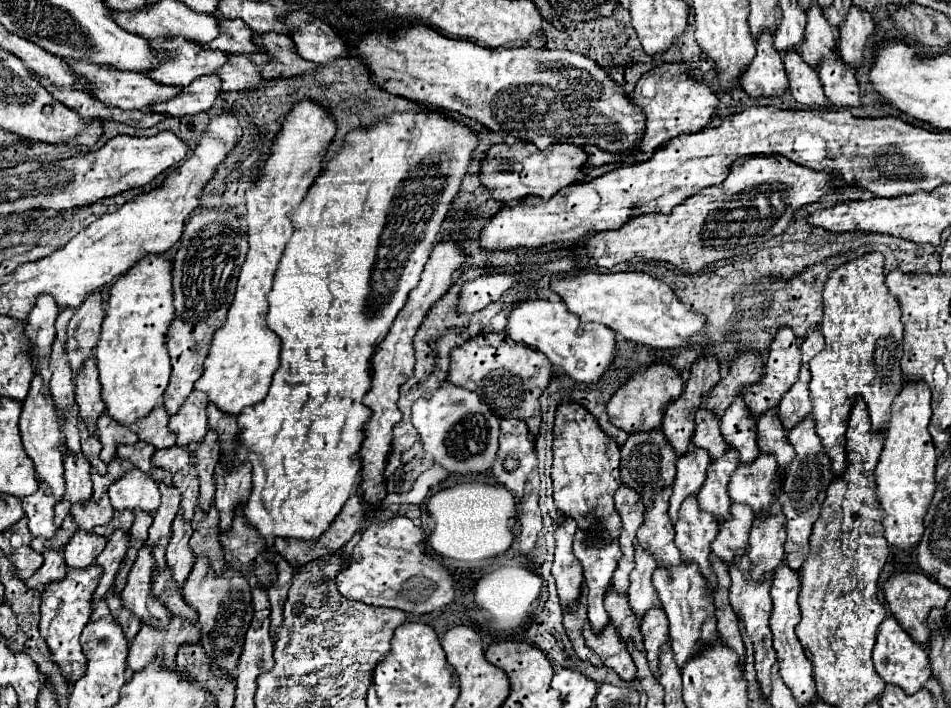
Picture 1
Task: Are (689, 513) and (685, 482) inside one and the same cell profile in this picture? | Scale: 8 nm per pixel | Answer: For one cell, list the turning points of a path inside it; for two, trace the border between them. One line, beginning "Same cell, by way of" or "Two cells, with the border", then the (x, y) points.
Two cells, with the border (673, 524), (676, 524), (678, 522), (680, 507), (682, 506), (682, 503), (685, 502), (685, 500), (688, 497), (697, 496)

